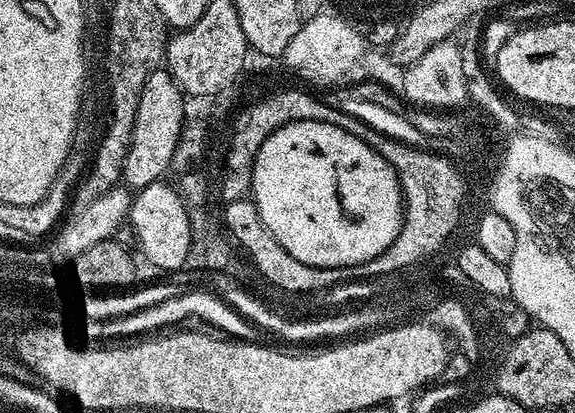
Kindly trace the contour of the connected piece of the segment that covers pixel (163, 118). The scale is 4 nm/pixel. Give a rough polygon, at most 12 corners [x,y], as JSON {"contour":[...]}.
{"contour":[[154,70],[138,99],[123,184],[173,168],[186,124],[182,90]]}

